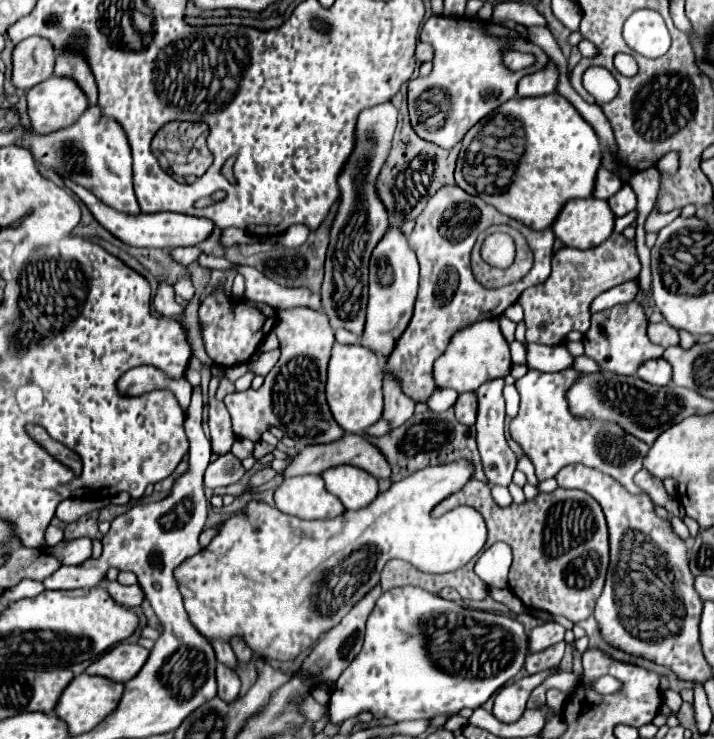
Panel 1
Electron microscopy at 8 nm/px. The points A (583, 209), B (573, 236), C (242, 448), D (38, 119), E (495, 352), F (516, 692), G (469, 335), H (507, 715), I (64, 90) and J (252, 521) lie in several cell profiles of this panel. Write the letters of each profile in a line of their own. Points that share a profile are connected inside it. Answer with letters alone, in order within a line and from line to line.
A B
C
D I
E G
F H
J

